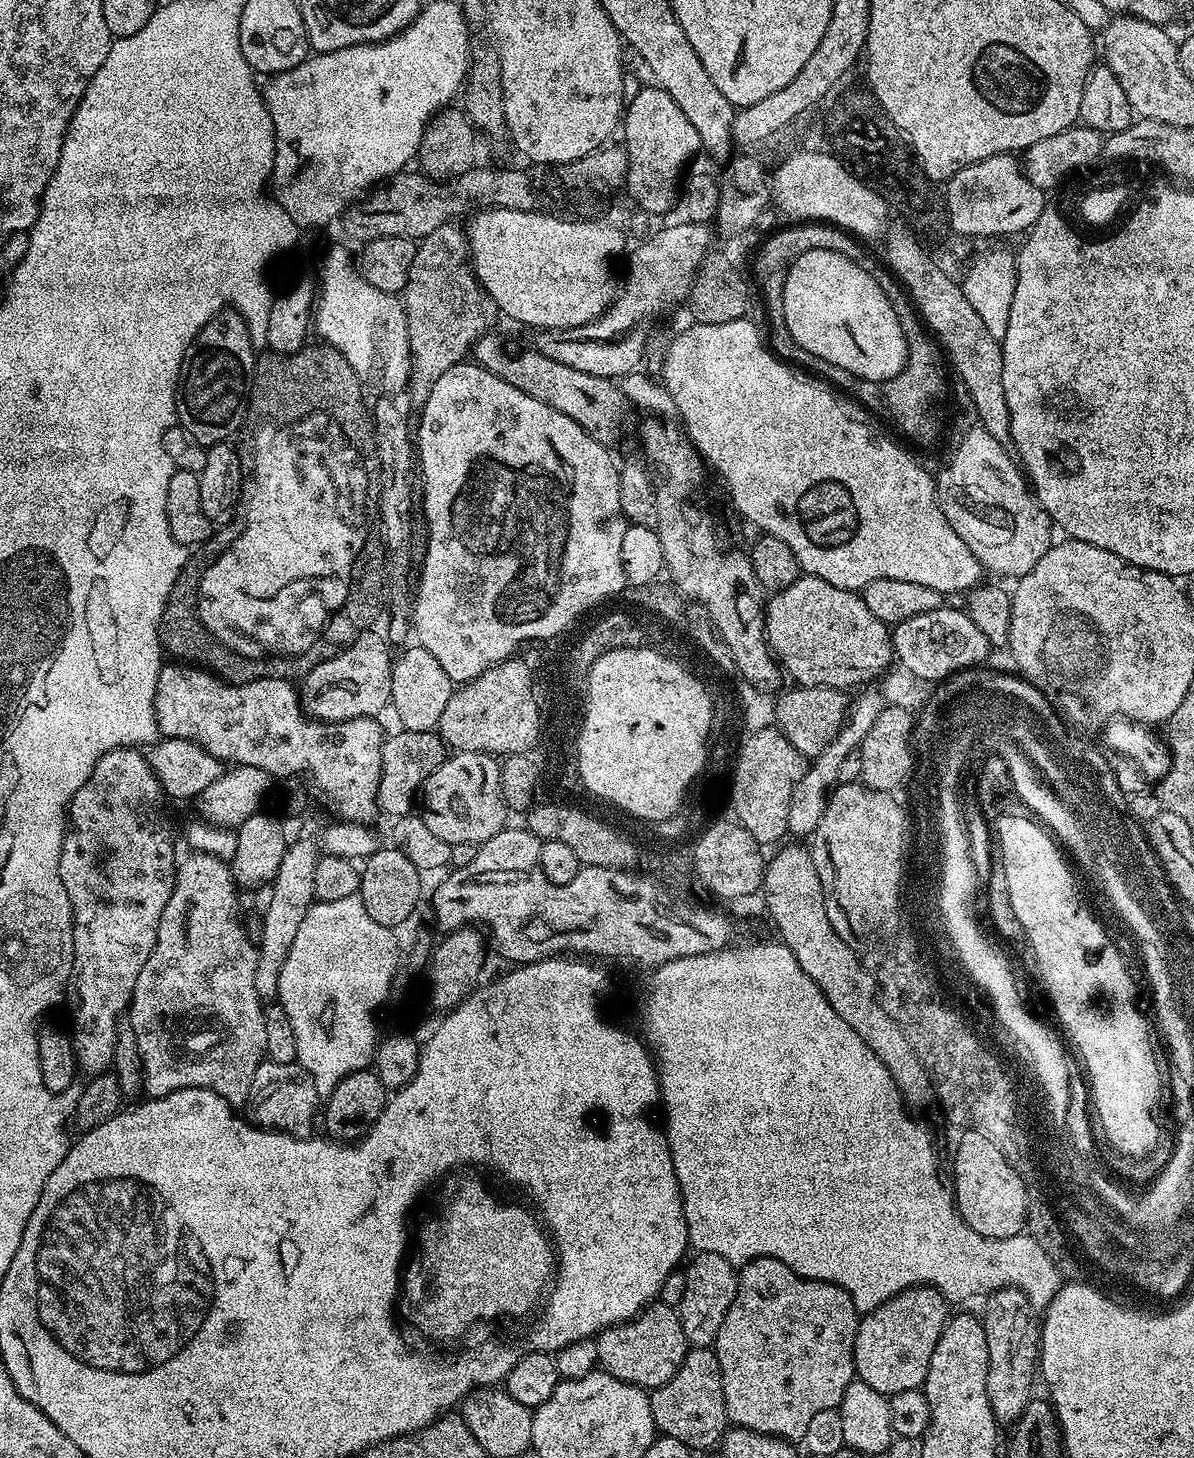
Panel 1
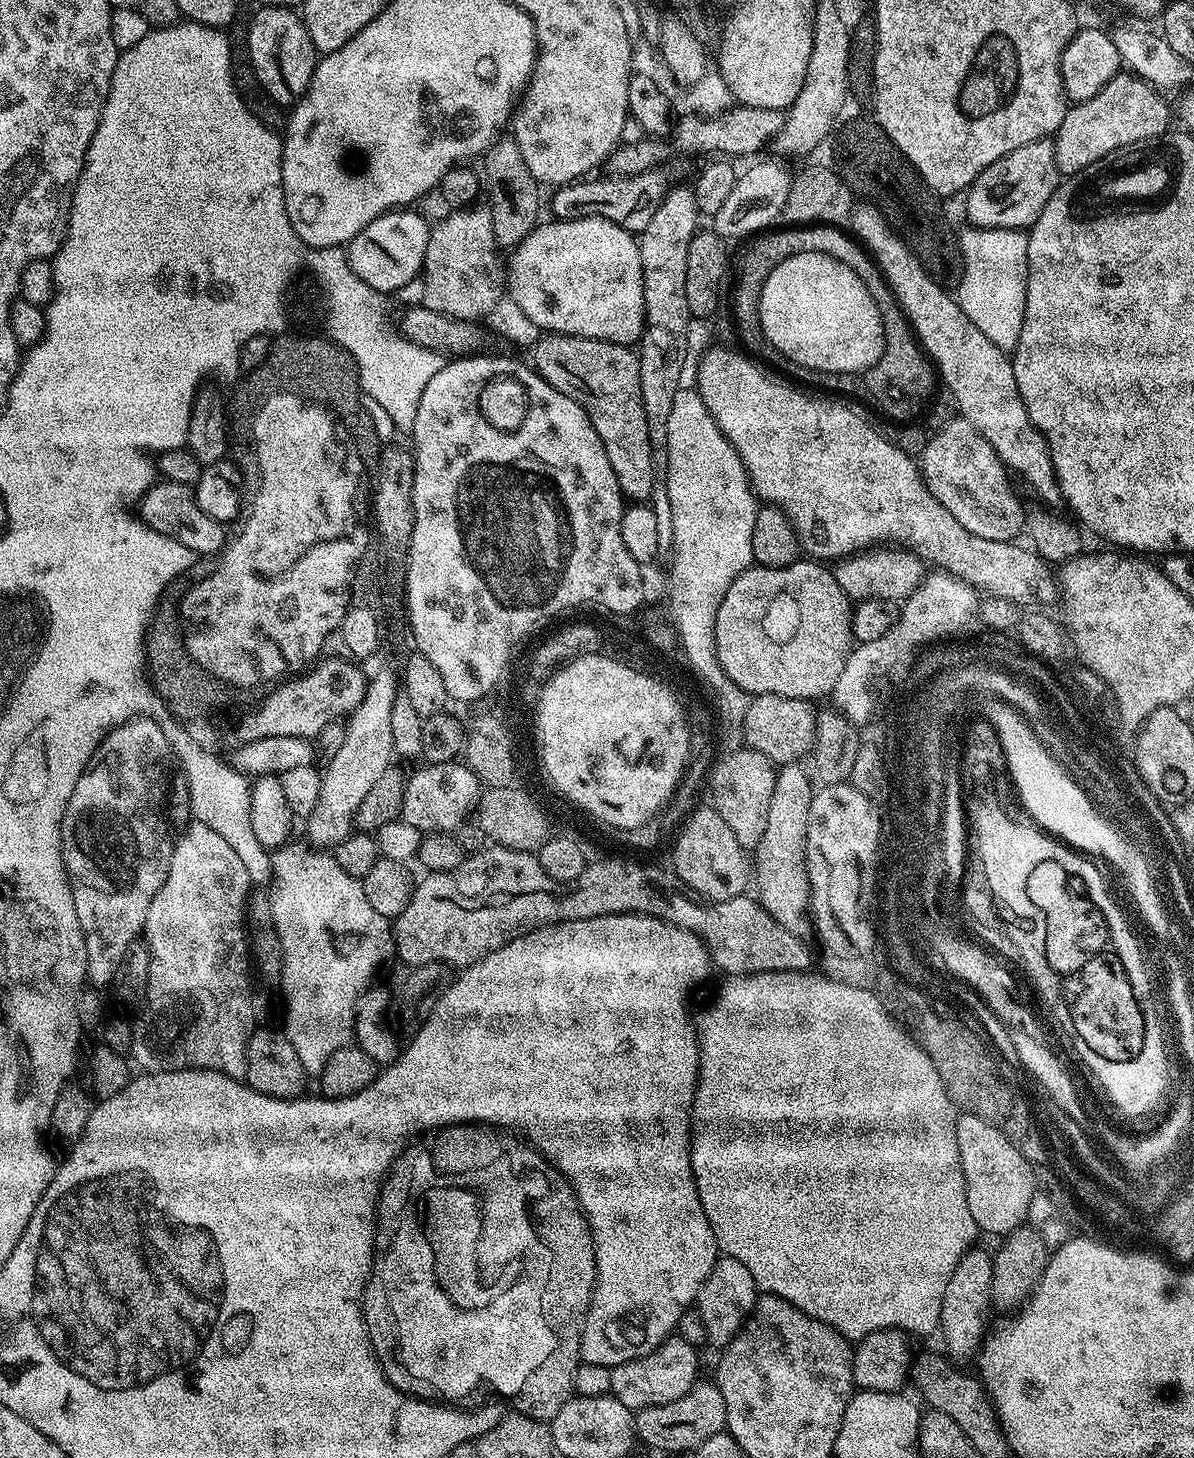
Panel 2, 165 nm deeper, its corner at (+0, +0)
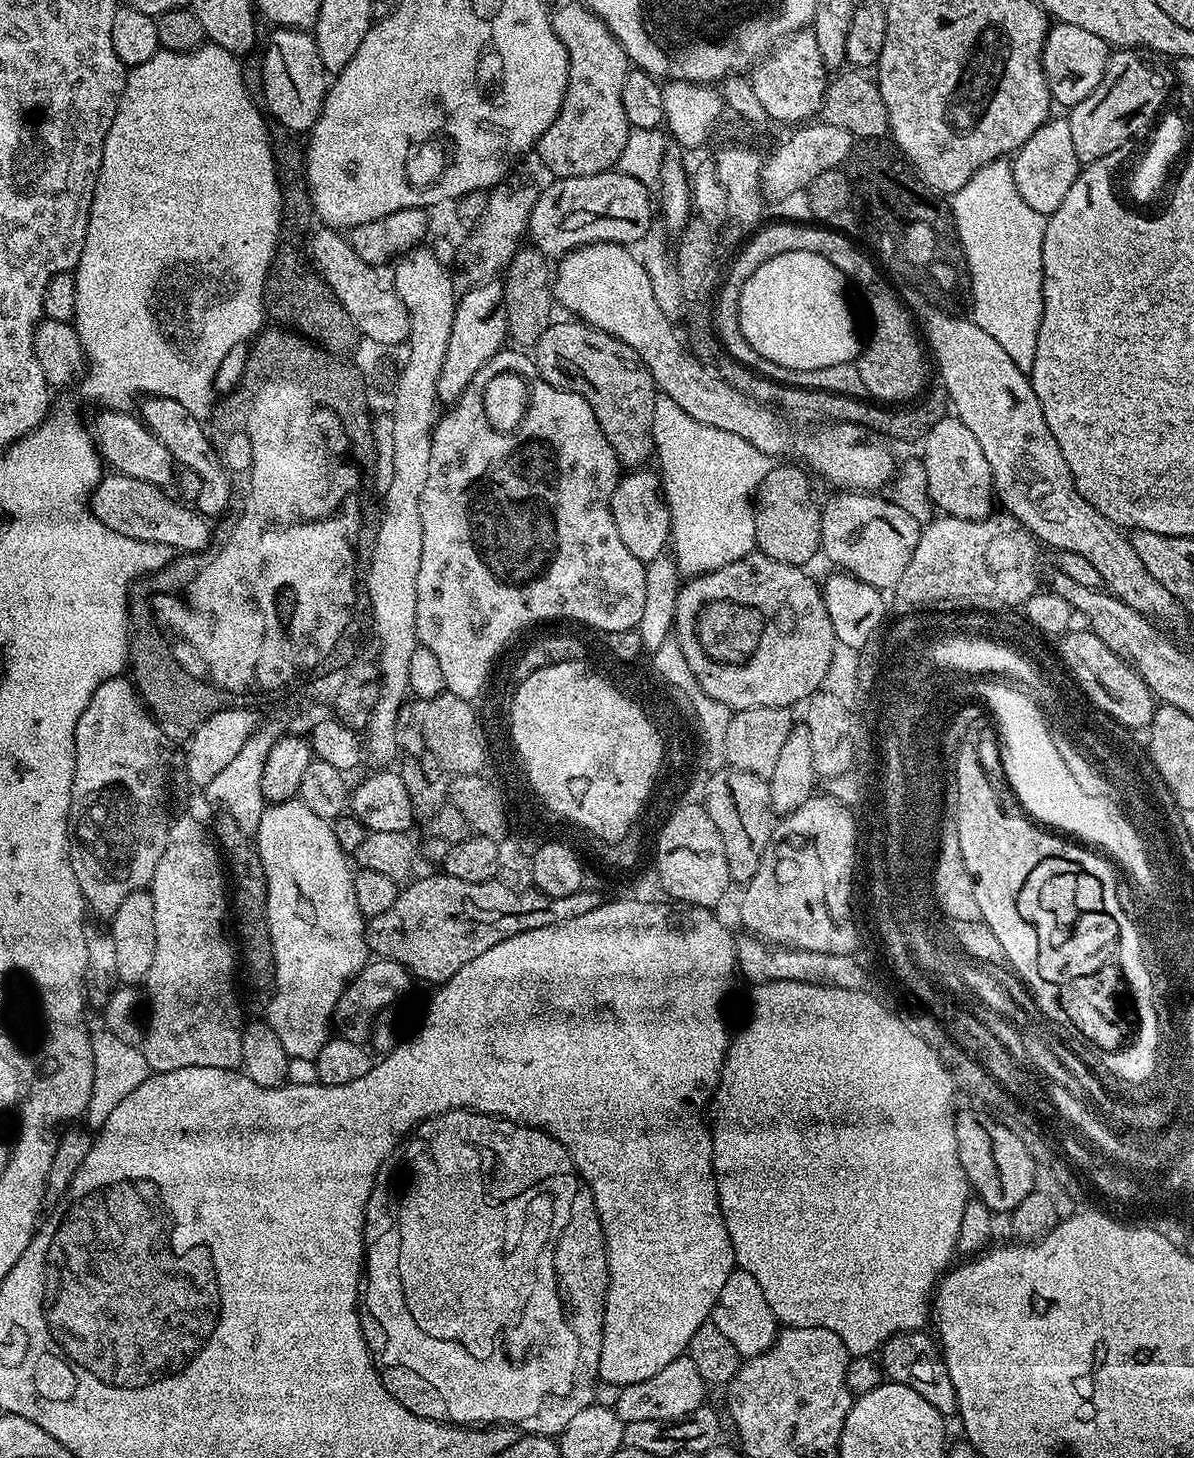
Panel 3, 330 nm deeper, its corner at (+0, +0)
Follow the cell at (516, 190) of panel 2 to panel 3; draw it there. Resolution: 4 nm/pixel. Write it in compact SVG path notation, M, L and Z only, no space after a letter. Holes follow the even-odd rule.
M532 246L521 247L502 273L504 286L504 302L502 311L506 318L506 326L511 343L524 350L535 349L538 338L546 334L546 330L554 322L554 288L550 283L550 264L541 252Z

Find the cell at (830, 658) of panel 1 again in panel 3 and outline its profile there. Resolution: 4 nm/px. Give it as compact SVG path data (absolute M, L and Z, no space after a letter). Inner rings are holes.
M753 550L740 560L730 562L713 572L705 572L702 576L693 576L685 579L677 594L677 610L674 627L674 639L682 646L682 654L686 654L686 666L698 678L698 686L710 698L718 698L725 706L733 710L741 708L757 708L758 706L778 706L779 708L792 708L796 703L807 701L809 697L821 690L826 672L830 669L831 658L836 644L834 626L830 626L830 614L826 614L826 602L819 583L815 584L807 576L803 567L787 564L786 562L774 562L768 556L763 556L758 550Z

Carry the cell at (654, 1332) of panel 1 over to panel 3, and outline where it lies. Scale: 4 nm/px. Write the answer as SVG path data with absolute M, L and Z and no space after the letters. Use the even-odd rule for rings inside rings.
M685 1354L670 1362L670 1366L663 1368L659 1374L654 1374L654 1378L623 1385L614 1411L623 1424L677 1420L705 1407L704 1388L706 1389L706 1382L702 1374L698 1374L698 1366L694 1366L694 1362Z

